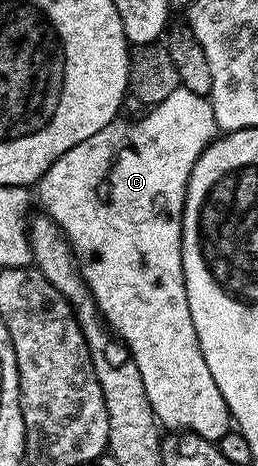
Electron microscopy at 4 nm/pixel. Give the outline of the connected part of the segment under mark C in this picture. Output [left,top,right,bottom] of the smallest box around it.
[36,85,232,444]

